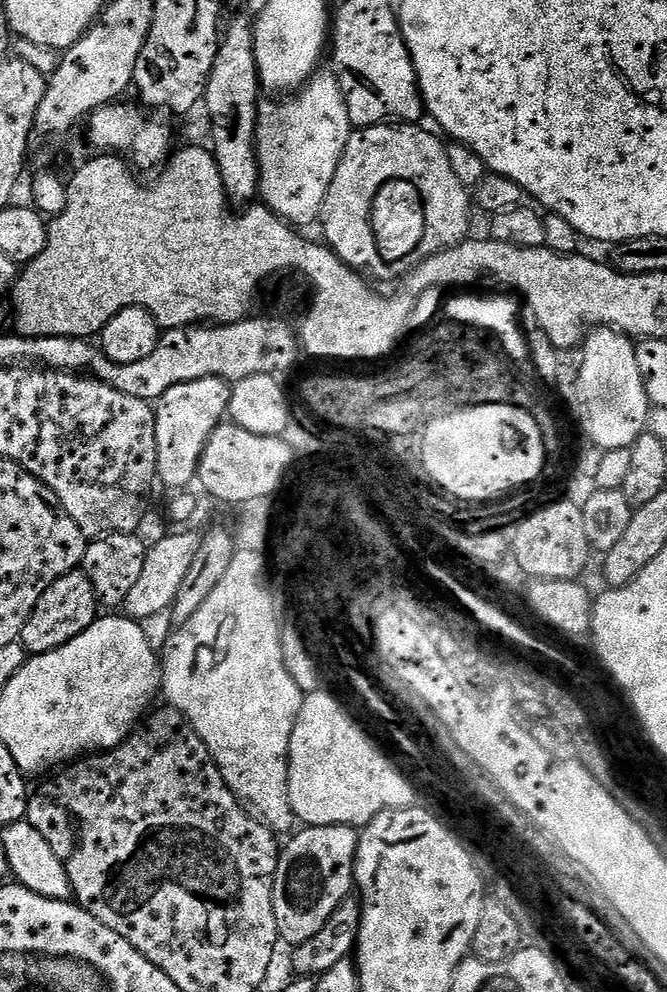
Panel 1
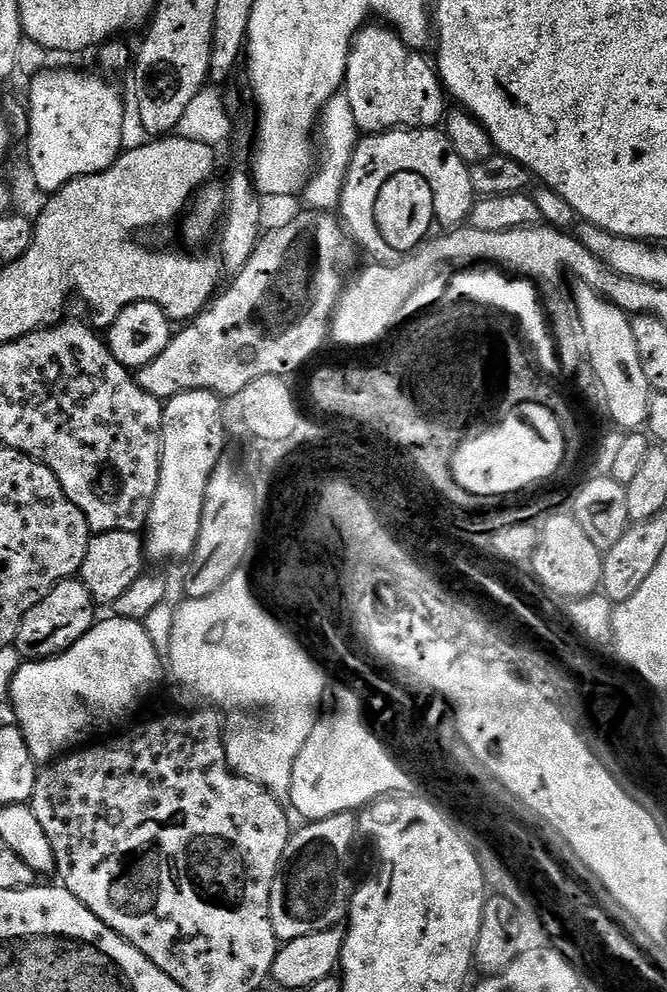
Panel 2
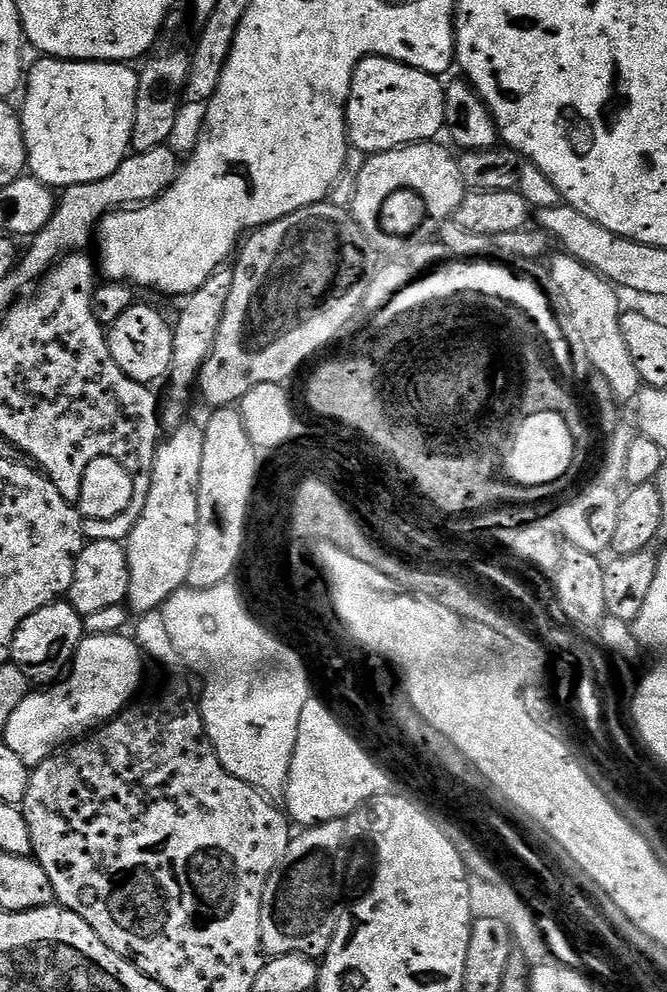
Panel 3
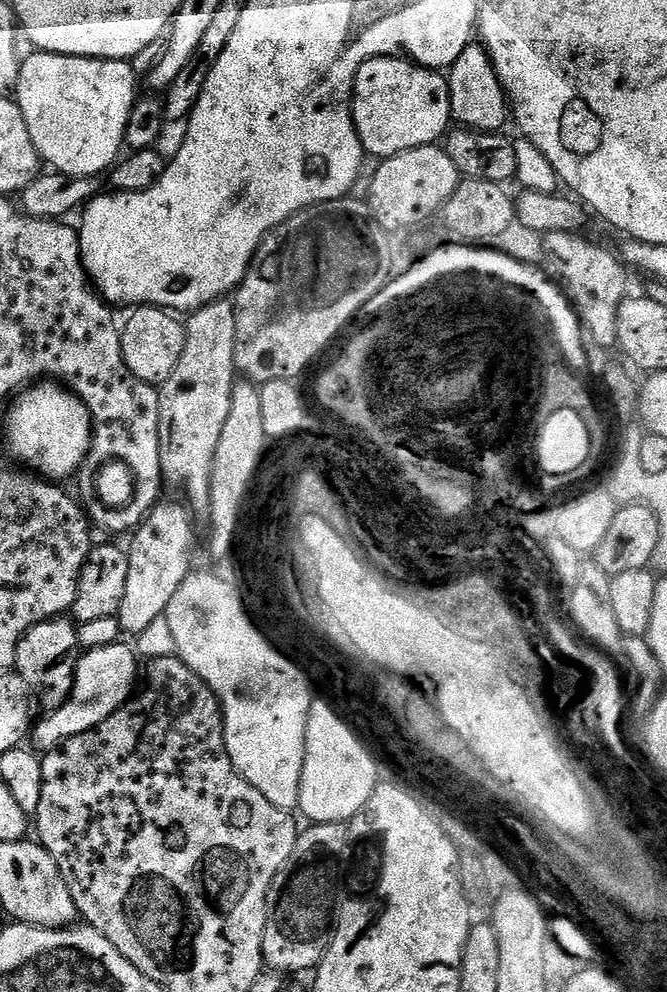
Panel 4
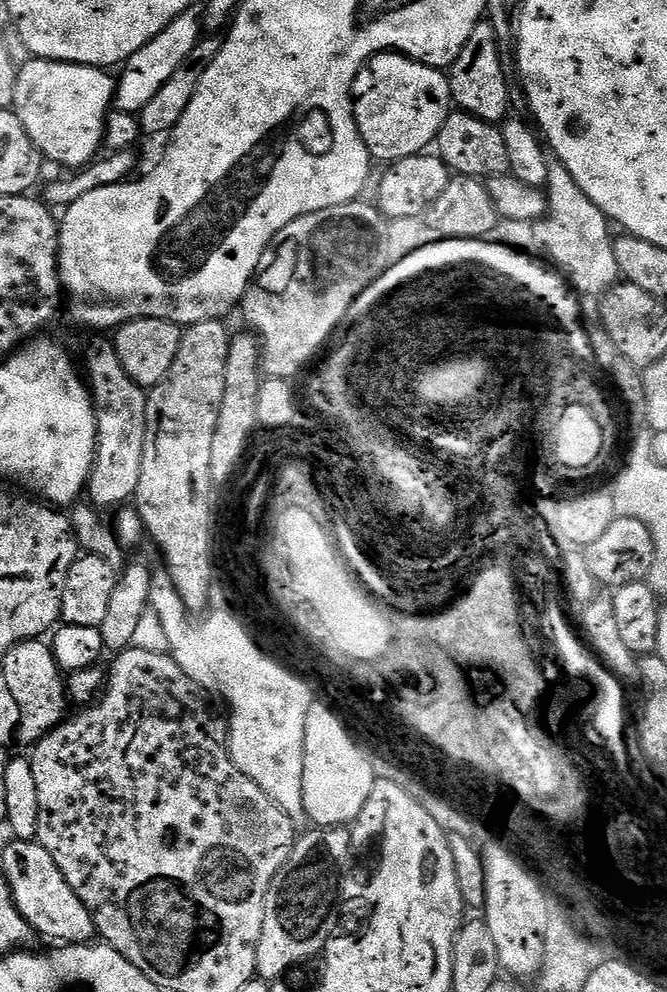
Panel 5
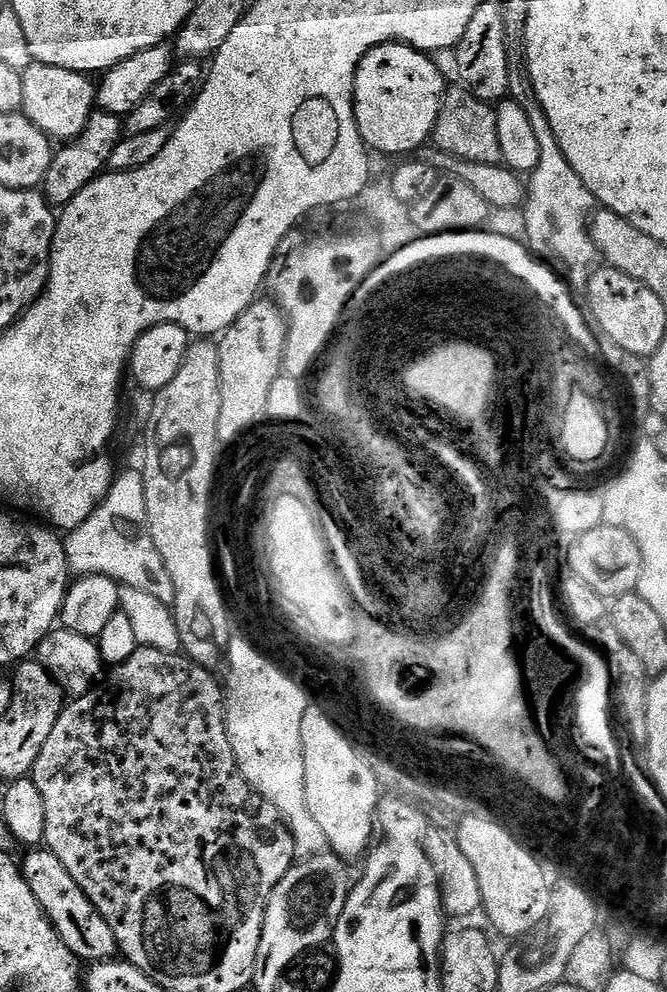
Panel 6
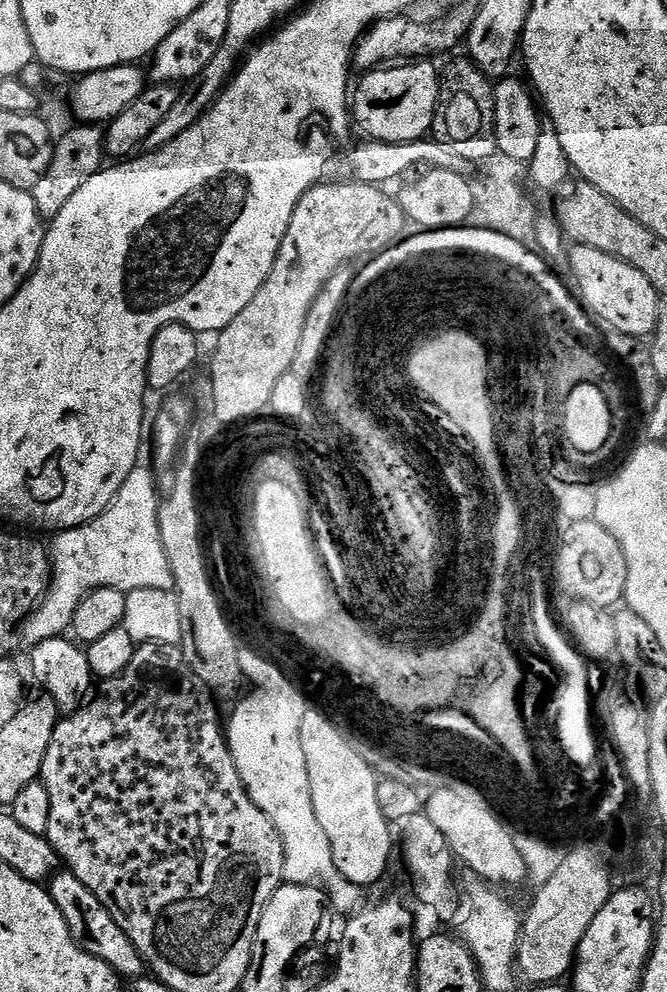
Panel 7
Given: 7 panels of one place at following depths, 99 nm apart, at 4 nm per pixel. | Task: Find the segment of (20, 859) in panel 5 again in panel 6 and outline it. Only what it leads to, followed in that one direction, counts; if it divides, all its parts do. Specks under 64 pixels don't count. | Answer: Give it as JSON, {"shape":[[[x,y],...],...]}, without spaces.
{"shape":[[[50,851],[29,852],[32,853],[24,862],[22,860],[24,877],[30,890],[34,890],[34,898],[38,898],[38,906],[42,906],[54,930],[58,930],[62,942],[66,942],[66,946],[70,946],[70,950],[82,962],[103,962],[113,959],[118,952],[114,930],[110,930],[106,918],[98,914],[94,902],[86,898],[82,886],[78,886],[78,882],[70,878],[70,870],[66,870],[66,866],[62,866],[62,862],[58,862],[58,858],[54,858],[54,854]]]}

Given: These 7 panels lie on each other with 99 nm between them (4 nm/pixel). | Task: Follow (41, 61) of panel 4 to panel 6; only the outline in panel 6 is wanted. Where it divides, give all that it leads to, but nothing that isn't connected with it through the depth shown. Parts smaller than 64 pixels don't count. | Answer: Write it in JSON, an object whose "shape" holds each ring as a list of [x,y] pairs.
{"shape":[[[33,61],[31,66],[23,69],[23,113],[43,132],[54,140],[69,140],[76,137],[88,125],[88,120],[96,106],[96,86],[85,73],[62,70],[61,67]]]}

